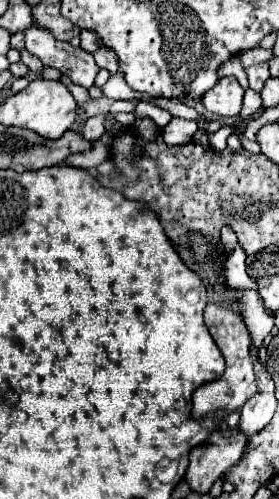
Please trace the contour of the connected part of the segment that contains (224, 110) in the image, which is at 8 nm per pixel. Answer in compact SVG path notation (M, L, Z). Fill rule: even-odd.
M223 77L217 81L215 87L209 89L209 93L203 95L205 109L215 117L237 117L241 111L241 99L243 89L235 77Z

